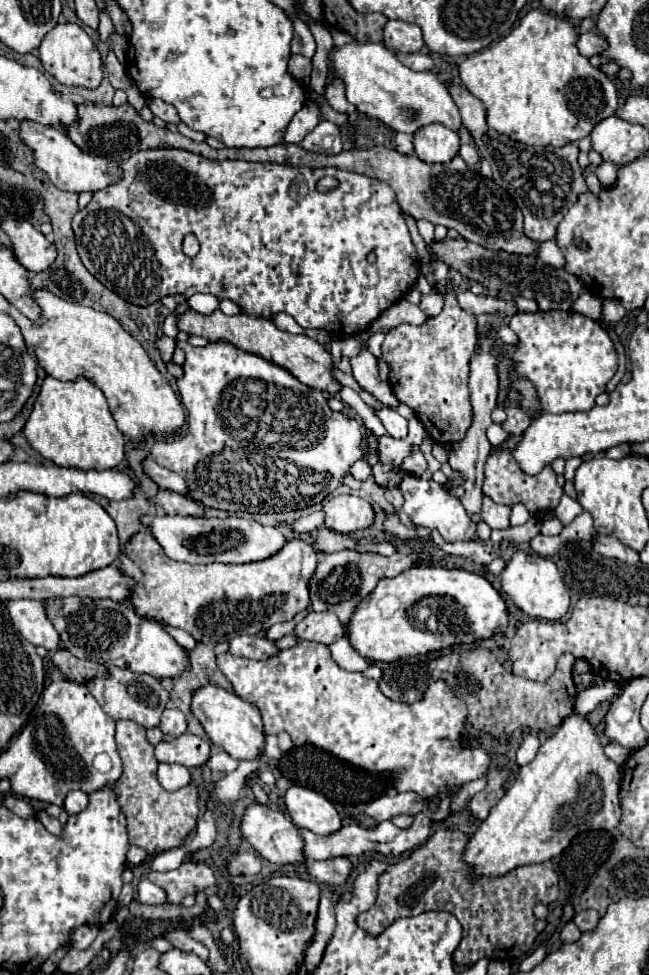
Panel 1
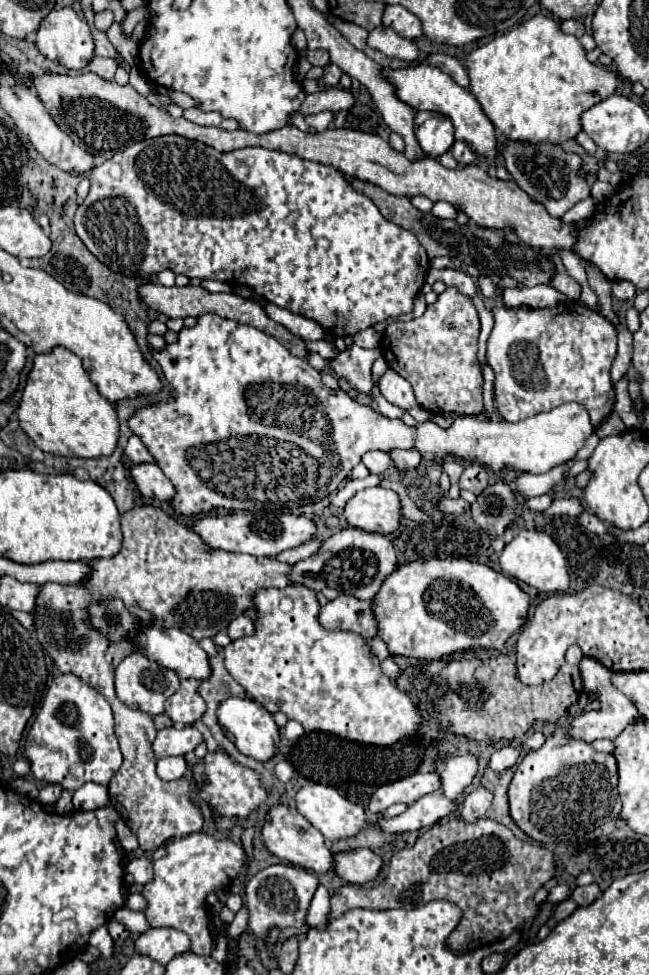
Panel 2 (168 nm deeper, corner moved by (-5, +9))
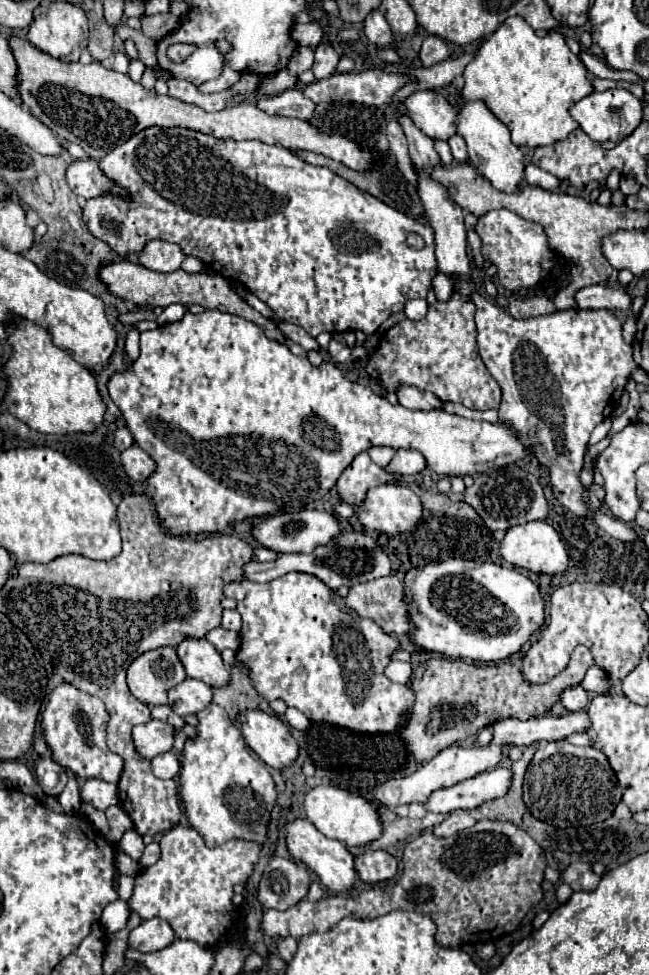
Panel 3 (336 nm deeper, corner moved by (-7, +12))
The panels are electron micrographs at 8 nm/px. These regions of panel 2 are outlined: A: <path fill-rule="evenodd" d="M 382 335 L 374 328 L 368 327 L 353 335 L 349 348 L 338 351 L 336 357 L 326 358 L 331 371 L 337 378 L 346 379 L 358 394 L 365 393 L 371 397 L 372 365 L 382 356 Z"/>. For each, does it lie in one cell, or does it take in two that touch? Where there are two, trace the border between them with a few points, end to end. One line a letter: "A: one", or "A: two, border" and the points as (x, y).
A: two, border (353, 342), (364, 348), (379, 347)

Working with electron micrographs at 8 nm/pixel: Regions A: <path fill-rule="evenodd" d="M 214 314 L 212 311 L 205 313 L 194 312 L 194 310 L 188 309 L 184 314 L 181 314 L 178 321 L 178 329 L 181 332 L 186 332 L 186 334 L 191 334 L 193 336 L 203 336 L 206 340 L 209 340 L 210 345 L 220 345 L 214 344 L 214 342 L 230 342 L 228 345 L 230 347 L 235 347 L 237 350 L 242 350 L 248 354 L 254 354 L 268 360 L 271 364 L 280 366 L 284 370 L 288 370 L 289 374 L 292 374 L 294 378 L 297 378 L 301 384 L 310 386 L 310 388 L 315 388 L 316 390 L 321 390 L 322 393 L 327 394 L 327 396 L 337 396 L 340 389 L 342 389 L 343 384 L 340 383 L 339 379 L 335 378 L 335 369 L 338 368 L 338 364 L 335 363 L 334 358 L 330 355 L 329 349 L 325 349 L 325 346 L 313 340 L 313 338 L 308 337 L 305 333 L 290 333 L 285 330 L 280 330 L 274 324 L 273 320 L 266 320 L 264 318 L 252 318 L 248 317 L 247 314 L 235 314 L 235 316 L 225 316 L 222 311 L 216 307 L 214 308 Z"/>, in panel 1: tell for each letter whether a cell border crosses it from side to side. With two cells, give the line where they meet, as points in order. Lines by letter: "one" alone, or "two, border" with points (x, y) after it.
A: one

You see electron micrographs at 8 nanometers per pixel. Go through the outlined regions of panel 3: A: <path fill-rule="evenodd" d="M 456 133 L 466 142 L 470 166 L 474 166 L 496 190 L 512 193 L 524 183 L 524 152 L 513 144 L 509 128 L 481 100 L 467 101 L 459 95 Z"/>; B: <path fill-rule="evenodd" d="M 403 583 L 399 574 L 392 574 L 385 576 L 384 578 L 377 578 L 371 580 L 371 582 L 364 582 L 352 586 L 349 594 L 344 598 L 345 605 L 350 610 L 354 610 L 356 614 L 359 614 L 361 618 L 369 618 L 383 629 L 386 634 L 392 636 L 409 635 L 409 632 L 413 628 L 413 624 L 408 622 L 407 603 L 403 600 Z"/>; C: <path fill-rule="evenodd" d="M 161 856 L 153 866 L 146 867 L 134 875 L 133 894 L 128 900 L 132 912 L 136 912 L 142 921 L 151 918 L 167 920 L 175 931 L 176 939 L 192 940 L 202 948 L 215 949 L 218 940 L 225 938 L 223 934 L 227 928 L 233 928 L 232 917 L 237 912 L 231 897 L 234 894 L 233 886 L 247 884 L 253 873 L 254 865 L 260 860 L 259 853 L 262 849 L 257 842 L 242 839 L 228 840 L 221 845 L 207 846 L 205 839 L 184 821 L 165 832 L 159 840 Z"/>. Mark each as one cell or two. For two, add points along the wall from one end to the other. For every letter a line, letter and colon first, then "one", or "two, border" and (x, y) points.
A: one
B: one
C: one

